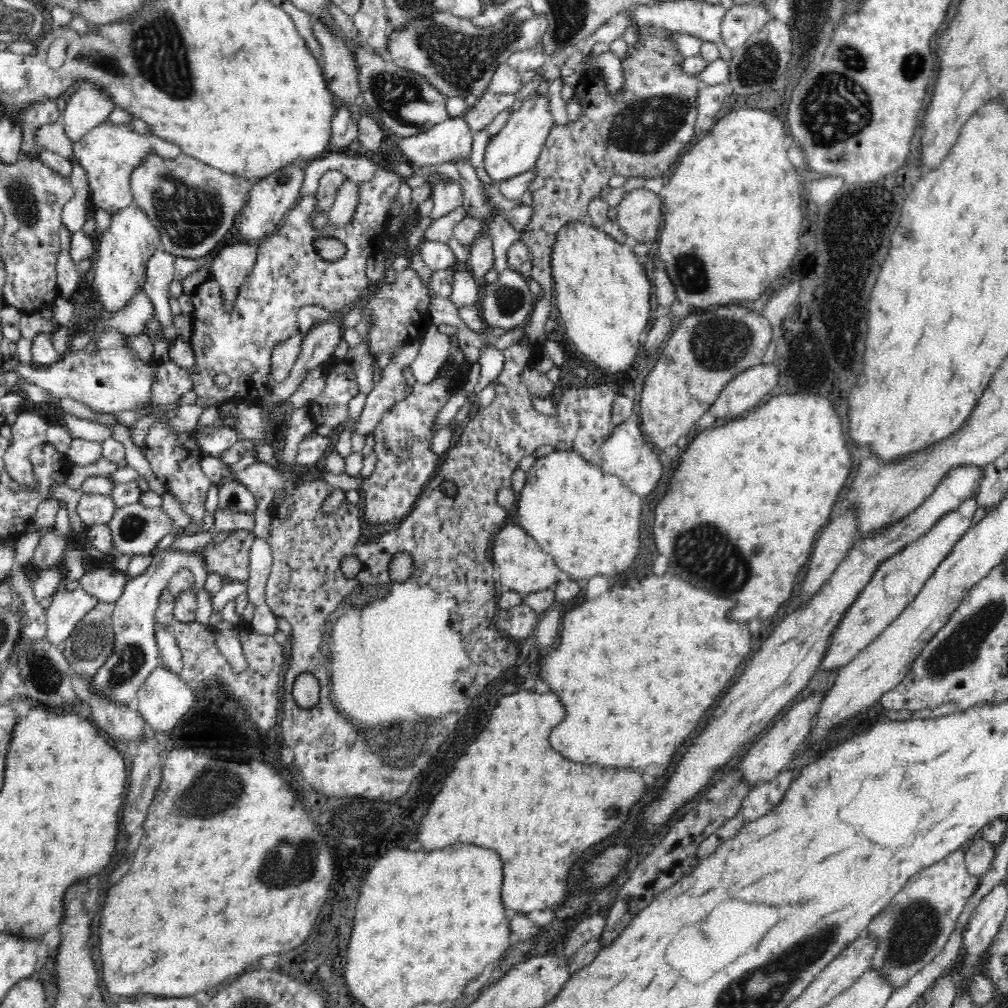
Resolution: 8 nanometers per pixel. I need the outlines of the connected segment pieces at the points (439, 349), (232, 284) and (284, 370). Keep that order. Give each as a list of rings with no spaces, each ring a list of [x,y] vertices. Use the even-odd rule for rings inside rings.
[[[434,323],[421,330],[420,335],[422,344],[410,368],[418,382],[430,383],[434,380],[439,365],[449,360],[452,339],[440,332]]]
[[[232,241],[224,246],[211,263],[212,276],[218,279],[226,304],[231,304],[238,291],[244,287],[258,256],[258,242]]]
[[[298,330],[292,333],[286,340],[281,340],[271,352],[271,366],[276,384],[282,382],[287,376],[296,360],[300,357],[304,334]]]

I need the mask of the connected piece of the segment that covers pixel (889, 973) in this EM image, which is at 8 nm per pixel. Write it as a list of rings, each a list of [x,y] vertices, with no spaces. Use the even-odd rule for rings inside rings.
[[[960,849],[949,852],[938,862],[911,876],[865,928],[867,935],[875,941],[871,966],[868,969],[881,974],[893,991],[906,986],[912,976],[930,964],[944,950],[950,935],[955,931],[958,917],[979,884],[980,877],[974,876],[966,867],[965,853]]]

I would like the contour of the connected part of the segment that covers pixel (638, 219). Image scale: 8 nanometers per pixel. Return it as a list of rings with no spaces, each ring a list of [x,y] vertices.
[[[634,188],[624,195],[622,202],[615,207],[612,212],[613,217],[626,235],[633,236],[637,241],[653,243],[658,239],[656,235],[660,230],[660,220],[662,218],[662,201],[659,194],[648,190],[648,188]]]

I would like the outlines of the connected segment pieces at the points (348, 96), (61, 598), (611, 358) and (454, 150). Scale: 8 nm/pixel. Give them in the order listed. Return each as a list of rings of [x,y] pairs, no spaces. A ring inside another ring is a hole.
[[[311,19],[313,34],[321,48],[321,66],[325,82],[334,98],[336,108],[345,107],[350,119],[358,126],[365,111],[358,74],[349,48],[337,36],[333,36],[325,24]]]
[[[64,586],[56,589],[51,596],[52,603],[46,612],[47,631],[45,638],[52,644],[61,646],[69,637],[76,623],[98,602],[95,596],[78,587],[76,590],[66,590]]]
[[[574,220],[565,222],[557,231],[555,241],[550,253],[550,272],[552,284],[554,284],[554,298],[556,298],[557,320],[562,322],[562,326],[566,328],[567,338],[574,343],[574,346],[584,354],[588,360],[595,363],[597,367],[604,368],[608,372],[618,372],[618,370],[626,370],[630,366],[630,362],[634,362],[636,353],[640,354],[640,333],[646,328],[650,314],[650,283],[646,276],[646,267],[637,260],[637,254],[624,243],[614,240],[604,229],[594,224],[586,224],[584,220]]]
[[[464,114],[446,118],[418,136],[396,140],[398,151],[415,168],[423,164],[444,164],[456,158],[470,158],[472,144],[473,133]]]

